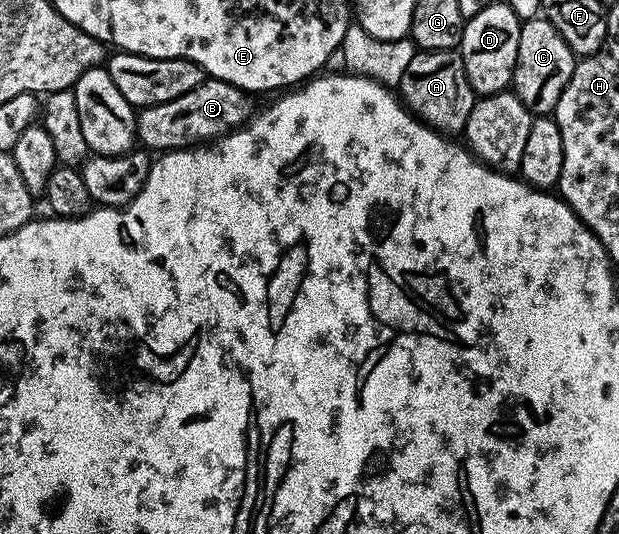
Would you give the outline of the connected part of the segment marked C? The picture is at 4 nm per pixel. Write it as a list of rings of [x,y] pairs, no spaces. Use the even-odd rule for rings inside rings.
[[[525,19],[520,24],[518,61],[512,74],[511,90],[515,91],[533,116],[552,115],[574,73],[578,56],[570,49],[562,33],[548,19]]]

